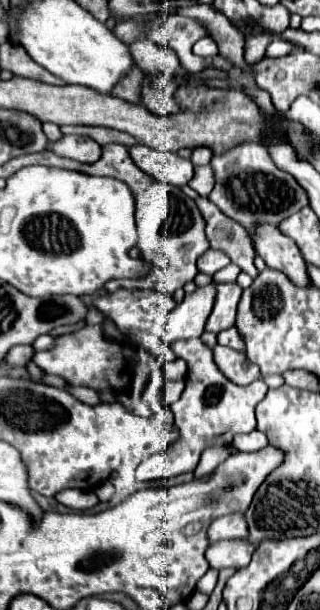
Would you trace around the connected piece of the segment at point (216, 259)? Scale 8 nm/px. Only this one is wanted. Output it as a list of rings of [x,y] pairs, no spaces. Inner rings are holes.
[[[208,249],[204,255],[198,257],[198,271],[208,273],[208,275],[214,275],[218,269],[226,267],[228,263],[230,263],[230,259],[222,251]]]

